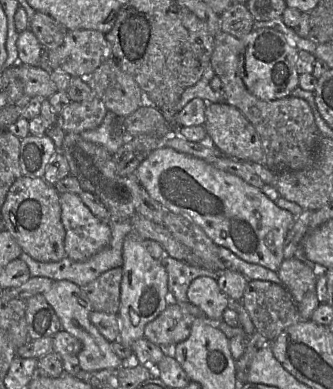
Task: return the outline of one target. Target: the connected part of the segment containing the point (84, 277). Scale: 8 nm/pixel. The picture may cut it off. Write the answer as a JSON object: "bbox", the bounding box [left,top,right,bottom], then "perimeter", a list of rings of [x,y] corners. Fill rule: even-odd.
{"bbox":[20,221,133,287],"perimeter":[[[130,221],[110,223],[110,227],[109,244],[85,262],[75,262],[65,257],[58,262],[43,263],[34,260],[25,252],[22,252],[20,259],[28,266],[31,277],[47,277],[55,281],[65,280],[83,287],[103,273],[114,268],[121,268],[123,265],[123,243],[125,238],[133,232],[133,228]]]}

